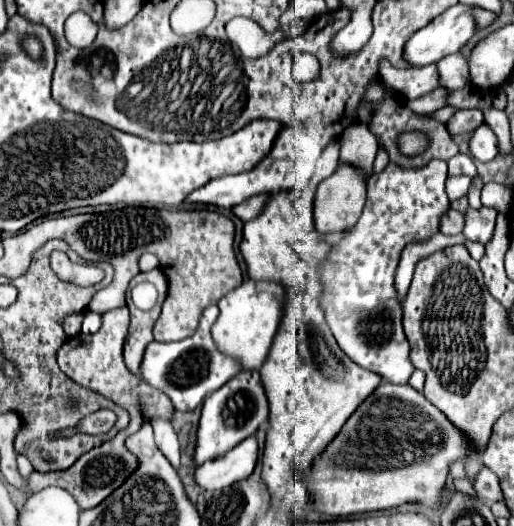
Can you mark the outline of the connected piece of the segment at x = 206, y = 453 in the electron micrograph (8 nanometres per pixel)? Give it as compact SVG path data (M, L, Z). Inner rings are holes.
M241 371L237 377L227 381L221 389L217 389L217 393L205 399L201 421L199 421L199 431L197 431L195 463L201 465L207 459L227 453L237 443L251 437L257 431L257 427L267 421L267 417L269 417L269 405L267 405L259 371Z

